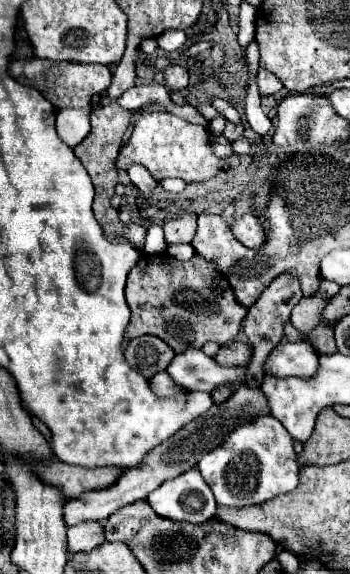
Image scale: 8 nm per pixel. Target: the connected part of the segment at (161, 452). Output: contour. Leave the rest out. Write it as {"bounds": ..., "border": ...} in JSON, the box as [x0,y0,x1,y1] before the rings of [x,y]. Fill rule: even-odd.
{"bounds":[63,384,269,526],"border":[[[247,384],[239,386],[231,394],[229,400],[225,400],[221,404],[213,404],[211,410],[207,410],[207,414],[201,414],[197,420],[183,426],[167,442],[163,442],[155,450],[151,450],[141,466],[125,470],[123,476],[111,488],[99,490],[99,492],[87,492],[83,498],[77,498],[77,500],[67,500],[63,506],[65,524],[75,526],[75,524],[89,522],[89,520],[101,522],[101,520],[109,518],[113,512],[117,512],[119,508],[123,508],[131,502],[137,502],[137,500],[145,500],[147,494],[153,492],[155,488],[159,488],[165,480],[171,480],[171,478],[175,478],[187,470],[191,470],[193,466],[197,466],[199,458],[203,454],[211,452],[215,446],[219,446],[239,424],[253,422],[259,416],[267,416],[267,414],[269,414],[269,404],[267,404],[267,396],[263,394],[263,390],[251,388]],[[235,420],[245,420],[245,422],[235,422]]]}

